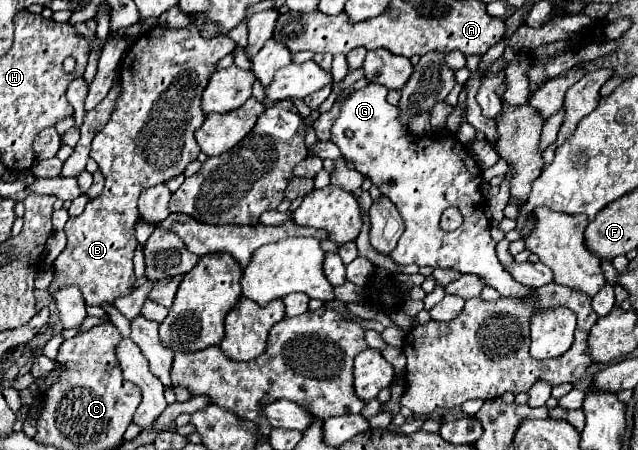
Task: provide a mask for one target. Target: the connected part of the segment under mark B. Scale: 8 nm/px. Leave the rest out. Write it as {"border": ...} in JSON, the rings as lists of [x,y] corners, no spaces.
{"border":[[[157,25],[147,35],[141,35],[133,43],[133,49],[129,47],[121,61],[121,97],[109,123],[103,127],[103,131],[99,131],[91,145],[91,157],[99,163],[99,169],[105,177],[105,187],[97,199],[91,199],[85,205],[85,211],[79,217],[71,217],[65,223],[69,241],[65,251],[55,259],[55,279],[49,291],[55,291],[59,285],[77,285],[87,305],[113,303],[117,297],[129,295],[133,291],[133,253],[137,249],[135,223],[139,219],[137,199],[143,189],[181,175],[185,167],[197,159],[199,145],[193,133],[205,121],[205,113],[201,111],[201,91],[207,87],[209,75],[215,71],[215,63],[221,57],[233,53],[233,49],[235,43],[231,39],[205,39],[199,35],[195,25],[185,29],[165,29]]]}

